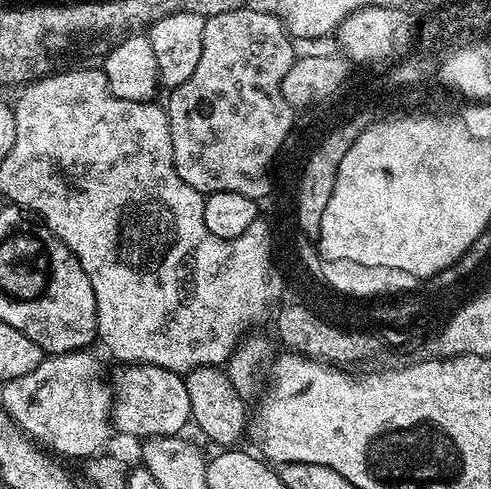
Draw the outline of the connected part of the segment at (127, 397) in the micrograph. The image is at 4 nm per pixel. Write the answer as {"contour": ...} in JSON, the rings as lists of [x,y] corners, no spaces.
{"contour":[[[131,364],[120,367],[113,382],[112,425],[127,436],[144,440],[150,436],[180,435],[191,420],[186,379],[178,372],[152,364]]]}

